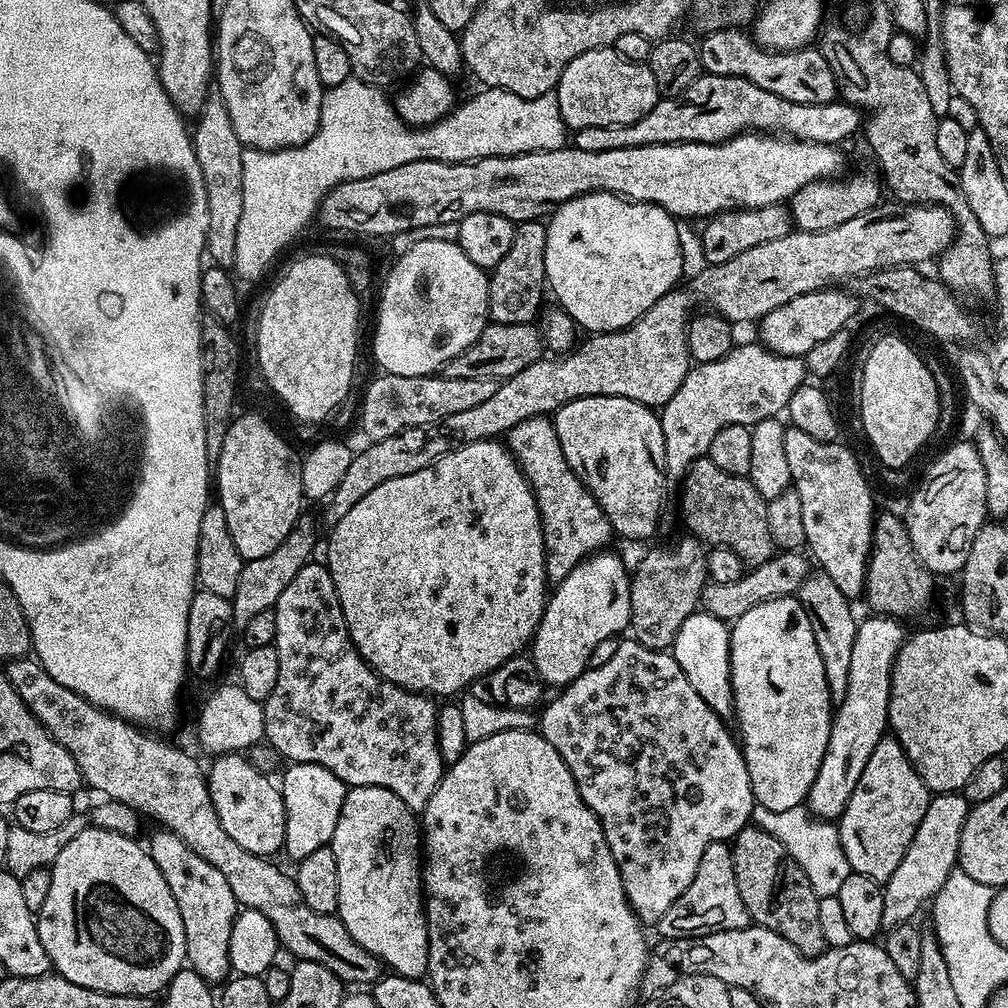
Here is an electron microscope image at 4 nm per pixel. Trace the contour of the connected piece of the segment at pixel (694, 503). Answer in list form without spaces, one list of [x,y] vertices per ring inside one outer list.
[[[705,458],[690,466],[679,488],[680,516],[688,527],[685,529],[697,540],[708,546],[726,546],[745,566],[761,564],[774,555],[770,522],[766,522],[768,501],[754,490],[747,476],[726,474]]]

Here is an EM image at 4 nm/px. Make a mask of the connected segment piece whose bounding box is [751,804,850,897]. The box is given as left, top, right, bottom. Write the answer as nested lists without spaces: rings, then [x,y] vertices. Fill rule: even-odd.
[[[756,804],[752,810],[751,823],[774,834],[774,838],[786,846],[790,858],[794,858],[794,862],[802,866],[806,878],[810,878],[810,887],[817,896],[836,896],[838,890],[842,890],[842,882],[846,882],[850,869],[842,850],[840,829],[833,821],[819,820],[804,806],[794,810],[766,810],[766,806]]]

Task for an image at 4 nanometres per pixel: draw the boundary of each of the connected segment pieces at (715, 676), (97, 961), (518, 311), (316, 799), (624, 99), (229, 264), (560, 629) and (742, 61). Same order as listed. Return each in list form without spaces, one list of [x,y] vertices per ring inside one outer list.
[[[697,610],[682,622],[671,646],[672,657],[682,666],[682,674],[698,690],[698,695],[714,714],[722,718],[733,715],[732,675],[730,674],[730,628],[725,621],[714,618],[708,612]]]
[[[95,826],[82,830],[76,838],[71,839],[51,864],[50,891],[46,893],[46,902],[42,902],[40,907],[36,929],[46,954],[52,959],[52,968],[70,982],[78,986],[86,986],[86,990],[98,990],[106,994],[134,994],[152,998],[155,997],[155,992],[156,995],[163,993],[176,973],[185,967],[186,934],[182,930],[182,914],[178,914],[178,902],[174,902],[174,894],[170,894],[170,886],[166,878],[162,878],[162,870],[158,870],[147,847],[143,843],[135,844],[136,842],[133,837],[102,830]]]
[[[539,219],[521,220],[516,224],[514,242],[510,250],[506,250],[506,258],[491,269],[488,277],[488,315],[493,324],[530,324],[540,312],[540,303],[546,296],[546,277],[544,263],[546,262],[546,227]]]
[[[317,764],[287,765],[284,772],[284,809],[286,810],[286,834],[283,851],[299,862],[306,854],[314,854],[314,850],[331,845],[334,826],[338,826],[338,818],[342,814],[342,802],[346,798],[349,785],[338,778],[338,774],[330,774],[326,766]]]
[[[615,47],[595,48],[586,50],[586,54],[578,54],[562,70],[562,78],[554,89],[558,98],[558,110],[564,119],[564,126],[569,130],[579,130],[590,126],[618,126],[619,124],[633,124],[638,122],[661,99],[658,86],[654,82],[654,74],[648,69],[647,63],[635,64],[626,62],[626,58],[618,55]]]
[[[209,94],[206,102],[200,107],[199,112],[194,117],[194,127],[191,129],[192,145],[194,146],[194,154],[198,158],[198,166],[202,166],[202,182],[206,182],[206,206],[210,206],[210,222],[206,225],[206,242],[204,247],[206,249],[206,256],[213,265],[231,269],[236,263],[236,255],[234,254],[234,242],[238,242],[238,222],[242,219],[242,154],[245,147],[243,142],[238,138],[238,134],[234,134],[234,122],[230,122],[230,110],[226,110],[224,100],[218,94]]]
[[[601,550],[594,556],[589,556],[588,559],[581,562],[578,566],[574,566],[574,570],[570,570],[570,574],[566,574],[566,578],[562,578],[560,584],[555,585],[551,589],[548,605],[544,607],[544,613],[540,619],[540,625],[536,627],[536,635],[532,637],[530,645],[530,659],[534,662],[534,666],[538,670],[541,680],[545,685],[552,686],[552,684],[560,684],[556,686],[567,686],[573,684],[580,675],[583,674],[584,669],[590,665],[590,654],[594,654],[594,646],[598,646],[598,642],[606,642],[606,638],[620,634],[620,631],[627,629],[631,625],[630,618],[630,586],[632,585],[632,578],[630,575],[630,568],[627,568],[618,557],[612,553],[612,550]]]
[[[739,27],[718,28],[709,31],[707,35],[704,41],[699,41],[698,51],[701,69],[709,76],[737,76],[790,102],[831,104],[837,99],[836,76],[819,47],[795,48],[793,52],[770,52],[761,48],[747,31]]]

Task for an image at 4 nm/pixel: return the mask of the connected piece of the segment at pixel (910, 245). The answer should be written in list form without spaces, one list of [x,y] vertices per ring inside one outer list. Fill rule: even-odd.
[[[899,202],[881,203],[879,206],[866,210],[866,214],[858,214],[858,218],[850,218],[850,222],[842,222],[842,226],[834,226],[830,230],[817,232],[801,232],[793,230],[786,238],[774,238],[774,242],[762,242],[762,246],[750,246],[750,250],[742,250],[730,262],[718,262],[701,267],[701,272],[689,282],[688,288],[677,286],[668,292],[646,314],[642,314],[630,326],[617,332],[598,332],[587,337],[588,341],[577,343],[572,351],[565,352],[559,358],[542,358],[534,362],[534,366],[526,366],[526,370],[518,370],[508,380],[499,381],[491,398],[481,402],[471,410],[462,410],[458,414],[450,414],[439,424],[414,426],[394,434],[390,438],[382,438],[365,443],[361,452],[357,451],[352,457],[350,467],[342,482],[327,497],[324,508],[325,525],[336,524],[353,508],[357,502],[362,502],[374,486],[382,486],[382,482],[390,482],[390,478],[402,478],[402,474],[414,474],[414,470],[422,470],[430,466],[440,456],[461,448],[463,444],[473,444],[483,440],[494,440],[503,437],[518,422],[526,422],[535,416],[554,414],[566,402],[574,402],[578,398],[591,396],[609,396],[610,398],[630,398],[639,404],[647,404],[649,408],[659,409],[682,386],[690,367],[688,354],[688,322],[693,315],[695,304],[704,304],[705,309],[711,310],[733,325],[739,326],[747,320],[758,322],[770,310],[778,310],[778,306],[786,306],[790,298],[798,298],[802,294],[819,292],[835,285],[836,280],[848,280],[865,276],[867,272],[876,272],[879,268],[902,268],[905,266],[924,266],[927,260],[935,261],[941,252],[946,251],[950,242],[956,237],[956,223],[945,208],[937,204],[902,204]]]

